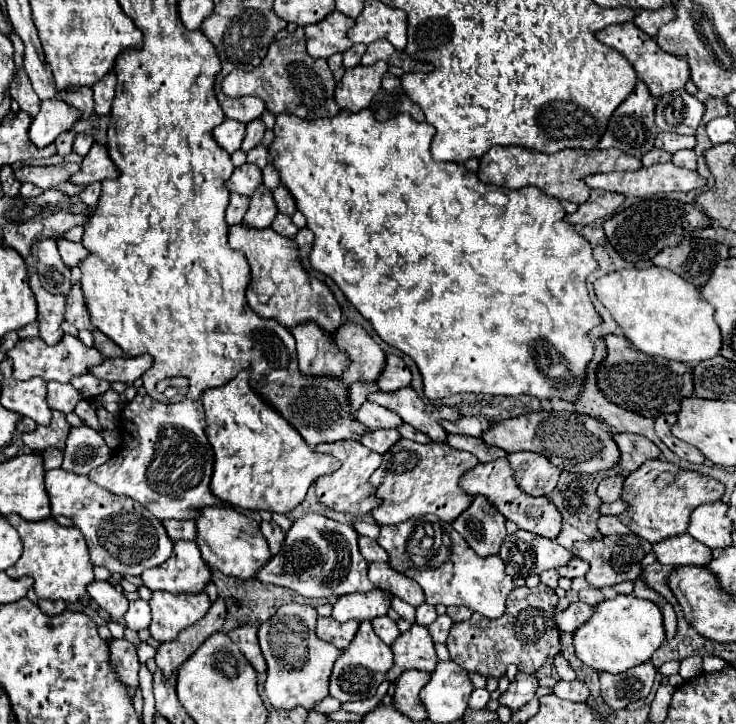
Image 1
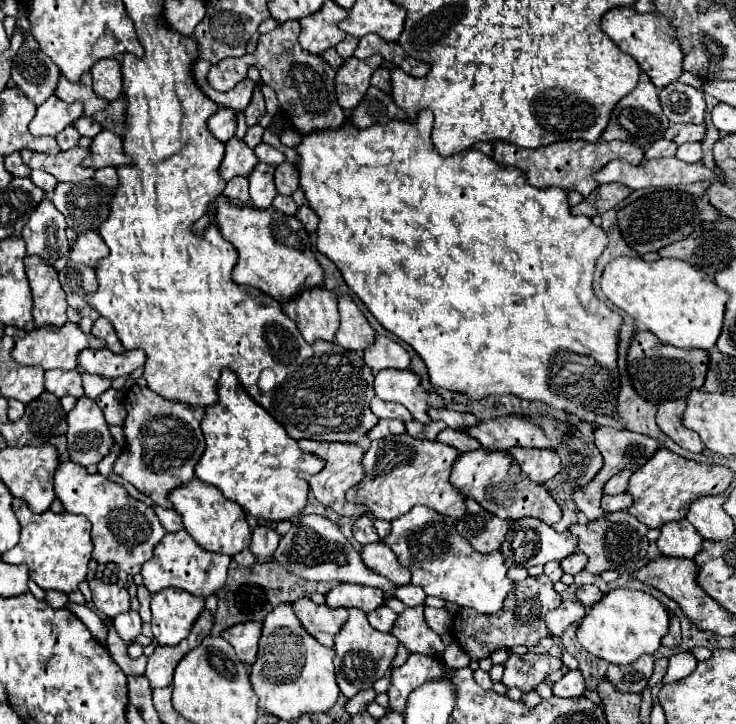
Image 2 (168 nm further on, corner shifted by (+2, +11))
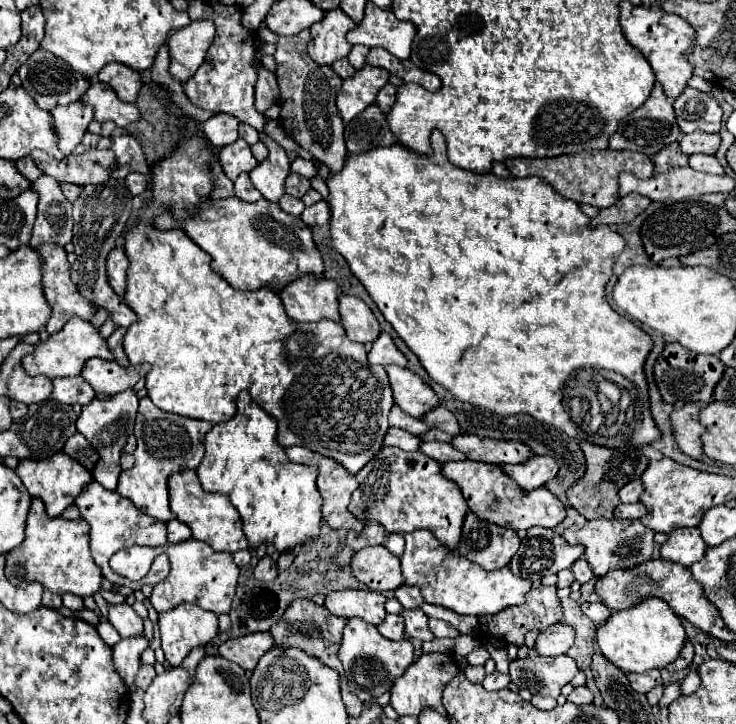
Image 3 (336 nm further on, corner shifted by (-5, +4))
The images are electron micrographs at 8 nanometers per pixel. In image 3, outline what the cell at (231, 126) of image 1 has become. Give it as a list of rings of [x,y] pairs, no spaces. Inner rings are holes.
[[[215,113],[213,117],[209,117],[205,123],[203,123],[203,131],[207,135],[207,139],[217,147],[221,149],[223,145],[229,145],[233,141],[237,141],[237,125],[239,121],[229,115],[229,113]]]

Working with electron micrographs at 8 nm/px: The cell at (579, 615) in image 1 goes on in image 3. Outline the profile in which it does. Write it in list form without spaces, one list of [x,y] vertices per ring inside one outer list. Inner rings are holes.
[[[555,623],[553,627],[547,627],[545,631],[539,633],[539,637],[535,641],[535,651],[539,655],[547,655],[547,657],[563,655],[573,645],[573,639],[575,639],[575,631],[569,625]]]

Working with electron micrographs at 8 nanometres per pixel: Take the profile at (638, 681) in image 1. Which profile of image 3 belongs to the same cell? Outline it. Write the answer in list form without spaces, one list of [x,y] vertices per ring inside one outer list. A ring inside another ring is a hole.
[[[655,669],[655,671],[647,671],[647,673],[627,673],[627,679],[631,683],[631,687],[637,691],[637,693],[649,693],[653,687],[661,685],[661,673]]]

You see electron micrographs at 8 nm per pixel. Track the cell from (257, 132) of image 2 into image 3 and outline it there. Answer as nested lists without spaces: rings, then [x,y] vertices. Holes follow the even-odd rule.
[[[245,123],[239,125],[239,137],[241,137],[243,141],[247,141],[249,145],[253,145],[253,143],[259,141],[259,133],[257,133],[251,125],[245,125]]]

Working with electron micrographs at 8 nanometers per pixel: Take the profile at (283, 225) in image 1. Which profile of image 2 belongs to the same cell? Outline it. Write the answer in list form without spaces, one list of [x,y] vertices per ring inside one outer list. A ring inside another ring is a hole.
[[[280,194],[274,198],[272,206],[274,206],[278,212],[286,214],[286,216],[294,216],[296,210],[298,210],[298,206],[294,204],[294,200],[292,200],[290,196],[280,196]]]

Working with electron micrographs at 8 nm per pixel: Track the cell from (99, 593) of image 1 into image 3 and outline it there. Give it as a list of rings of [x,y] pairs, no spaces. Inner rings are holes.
[[[109,605],[109,623],[123,639],[143,635],[143,619],[133,611],[131,605]]]

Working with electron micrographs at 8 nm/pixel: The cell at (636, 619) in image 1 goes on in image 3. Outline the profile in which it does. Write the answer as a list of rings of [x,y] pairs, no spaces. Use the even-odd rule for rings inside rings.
[[[647,599],[631,609],[613,613],[603,625],[597,627],[597,643],[601,653],[625,673],[645,673],[649,669],[663,669],[679,657],[687,635],[681,619],[661,599]]]

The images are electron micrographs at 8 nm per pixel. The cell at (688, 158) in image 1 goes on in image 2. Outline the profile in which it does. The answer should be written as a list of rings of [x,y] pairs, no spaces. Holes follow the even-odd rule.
[[[688,142],[688,144],[678,146],[678,150],[676,150],[676,158],[684,160],[684,162],[700,162],[700,158],[702,158],[700,142]]]

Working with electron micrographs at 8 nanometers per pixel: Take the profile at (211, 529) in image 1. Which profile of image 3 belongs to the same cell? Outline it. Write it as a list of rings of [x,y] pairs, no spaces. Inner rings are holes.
[[[185,469],[169,475],[169,503],[175,517],[185,525],[189,525],[189,529],[193,531],[193,539],[211,545],[215,551],[227,551],[227,553],[235,553],[239,549],[249,547],[247,537],[241,529],[239,513],[235,511],[235,507],[231,507],[231,501],[225,495],[203,491],[197,473],[193,469]]]

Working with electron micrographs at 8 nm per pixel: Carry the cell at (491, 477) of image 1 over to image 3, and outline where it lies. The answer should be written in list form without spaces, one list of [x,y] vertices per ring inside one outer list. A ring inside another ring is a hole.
[[[423,441],[419,447],[425,455],[431,459],[443,463],[441,465],[441,475],[447,477],[449,481],[457,483],[461,489],[469,511],[475,513],[479,519],[485,519],[489,523],[519,531],[519,529],[529,529],[533,525],[539,527],[549,527],[553,529],[565,519],[565,505],[547,489],[539,487],[533,491],[521,489],[511,477],[503,475],[499,465],[489,465],[489,463],[479,463],[479,461],[469,461],[463,453],[451,447],[451,443],[441,443],[441,441]],[[465,459],[465,461],[463,461]],[[451,461],[451,463],[445,463]]]

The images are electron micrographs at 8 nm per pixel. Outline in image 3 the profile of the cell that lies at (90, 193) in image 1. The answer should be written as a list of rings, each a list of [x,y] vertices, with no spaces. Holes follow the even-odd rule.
[[[131,173],[127,179],[127,187],[129,187],[129,191],[133,193],[133,195],[139,195],[139,193],[143,193],[145,189],[147,189],[147,177],[145,175],[141,175],[141,173]]]

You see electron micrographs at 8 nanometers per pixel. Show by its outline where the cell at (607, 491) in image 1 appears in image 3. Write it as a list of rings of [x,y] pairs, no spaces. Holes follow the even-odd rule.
[[[635,479],[635,481],[629,481],[629,483],[619,491],[619,497],[621,497],[623,503],[637,503],[639,497],[641,497],[641,493],[643,493],[643,485],[641,485],[639,479]]]

